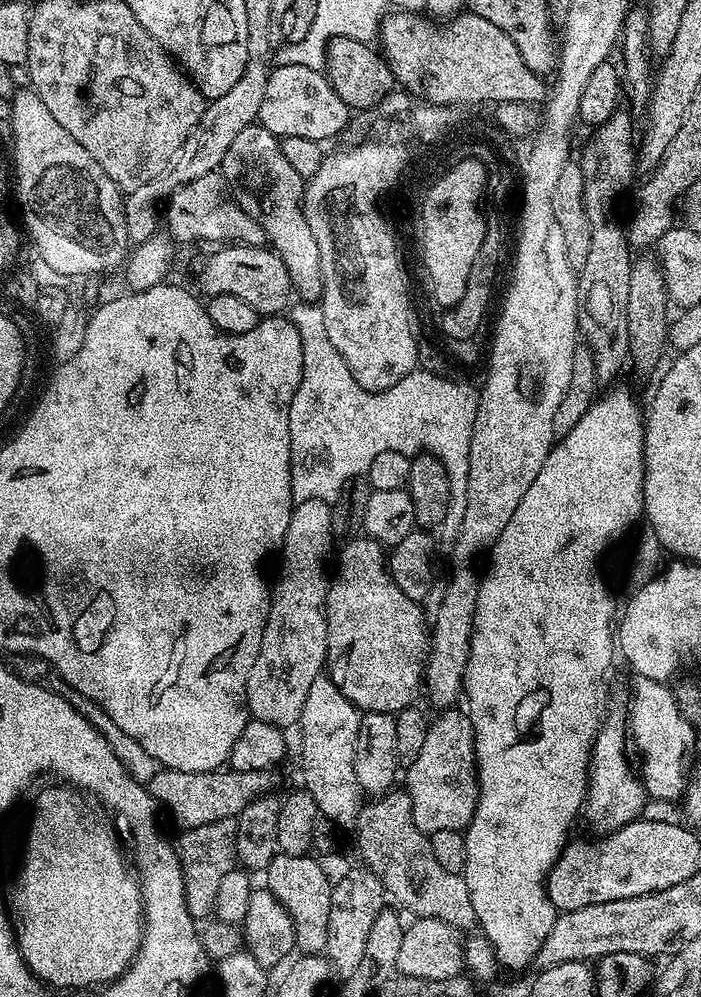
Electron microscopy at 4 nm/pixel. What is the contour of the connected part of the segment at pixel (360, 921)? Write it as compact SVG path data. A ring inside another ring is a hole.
M359 867L350 869L340 881L337 879L330 894L330 926L326 934L324 952L328 963L332 965L333 973L337 977L340 975L341 981L348 980L350 974L354 974L362 954L366 954L366 938L374 926L374 918L378 918L378 914L386 908L383 882L371 868Z

